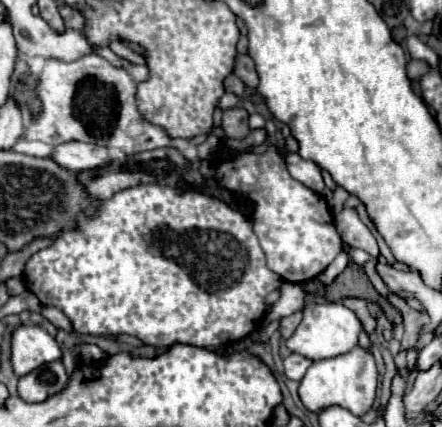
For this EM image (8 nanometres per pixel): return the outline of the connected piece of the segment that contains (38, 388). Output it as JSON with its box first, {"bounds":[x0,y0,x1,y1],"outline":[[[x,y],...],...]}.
{"bounds":[18,361,68,403],"outline":[[[52,361],[52,363],[44,363],[42,367],[30,371],[28,375],[20,377],[18,381],[18,395],[24,401],[30,403],[40,403],[46,397],[58,393],[64,389],[68,381],[66,369],[62,365],[62,361]]]}

